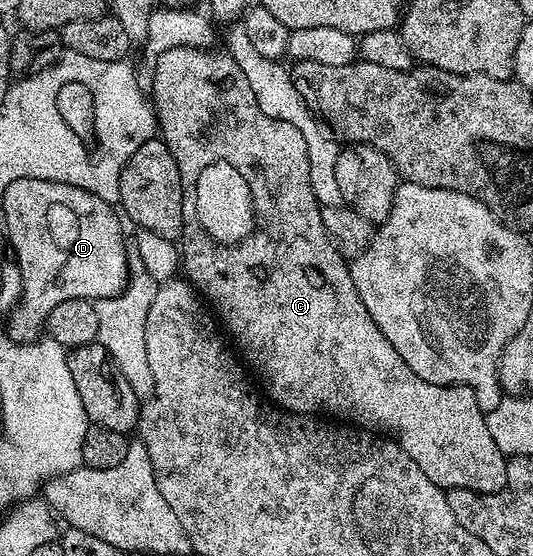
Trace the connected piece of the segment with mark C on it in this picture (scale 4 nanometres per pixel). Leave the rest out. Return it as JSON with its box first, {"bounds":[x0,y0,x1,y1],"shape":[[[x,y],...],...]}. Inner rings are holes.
{"bounds":[150,48,508,494],"shape":[[[171,48],[154,61],[152,70],[150,103],[156,113],[158,136],[170,150],[174,162],[178,162],[178,174],[182,178],[184,191],[182,272],[188,283],[201,297],[207,300],[208,296],[207,303],[211,305],[214,312],[216,307],[215,315],[219,317],[222,324],[224,319],[225,329],[228,327],[232,331],[237,344],[235,347],[239,349],[242,356],[244,351],[243,359],[247,367],[253,373],[256,371],[264,379],[264,384],[268,387],[266,396],[271,403],[283,408],[285,412],[327,414],[357,429],[367,430],[373,434],[383,434],[395,440],[402,446],[402,450],[406,450],[406,454],[410,454],[410,458],[414,458],[414,462],[418,462],[422,474],[426,474],[426,478],[430,478],[430,482],[434,482],[439,488],[445,490],[465,488],[481,494],[501,492],[506,486],[508,460],[504,452],[498,450],[498,446],[494,446],[494,438],[490,438],[488,418],[478,406],[478,398],[474,390],[465,384],[441,386],[418,378],[418,374],[414,374],[414,370],[410,370],[410,366],[402,362],[398,350],[394,350],[394,346],[386,342],[386,334],[382,334],[382,330],[374,326],[366,306],[362,306],[362,298],[358,298],[358,290],[354,290],[354,278],[349,261],[333,246],[322,226],[321,205],[316,203],[316,195],[310,186],[310,158],[306,154],[306,138],[302,138],[302,130],[294,130],[290,122],[282,122],[278,118],[270,118],[262,114],[258,106],[258,98],[254,98],[254,90],[250,90],[250,82],[246,82],[246,74],[238,70],[238,62],[234,62],[234,58],[226,50],[212,51],[208,48]]]}

